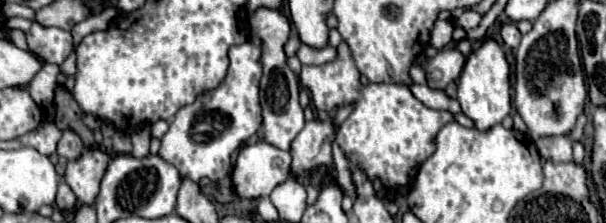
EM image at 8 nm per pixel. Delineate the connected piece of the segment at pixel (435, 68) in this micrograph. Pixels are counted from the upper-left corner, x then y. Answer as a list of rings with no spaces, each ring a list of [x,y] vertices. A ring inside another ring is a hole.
[[[456,47],[438,51],[426,65],[428,85],[434,89],[444,89],[450,81],[456,81],[460,77],[464,61],[466,57]]]

